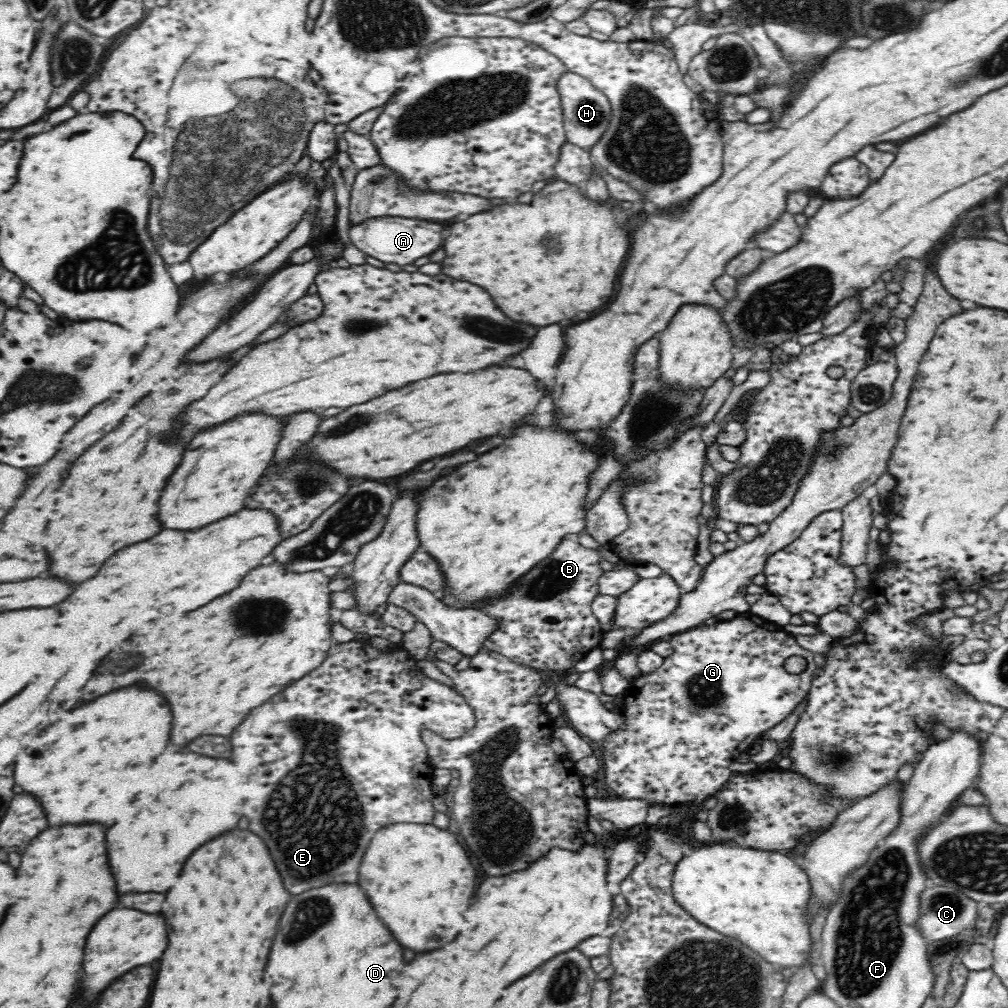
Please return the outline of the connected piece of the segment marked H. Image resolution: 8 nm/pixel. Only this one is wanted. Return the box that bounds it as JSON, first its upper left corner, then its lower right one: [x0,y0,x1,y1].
[556,69,611,150]

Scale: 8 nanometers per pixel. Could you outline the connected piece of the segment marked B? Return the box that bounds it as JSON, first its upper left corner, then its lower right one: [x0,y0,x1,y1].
[475,539,606,671]

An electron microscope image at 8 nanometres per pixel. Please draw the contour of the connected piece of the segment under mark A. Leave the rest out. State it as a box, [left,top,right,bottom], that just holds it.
[349,216,446,267]

